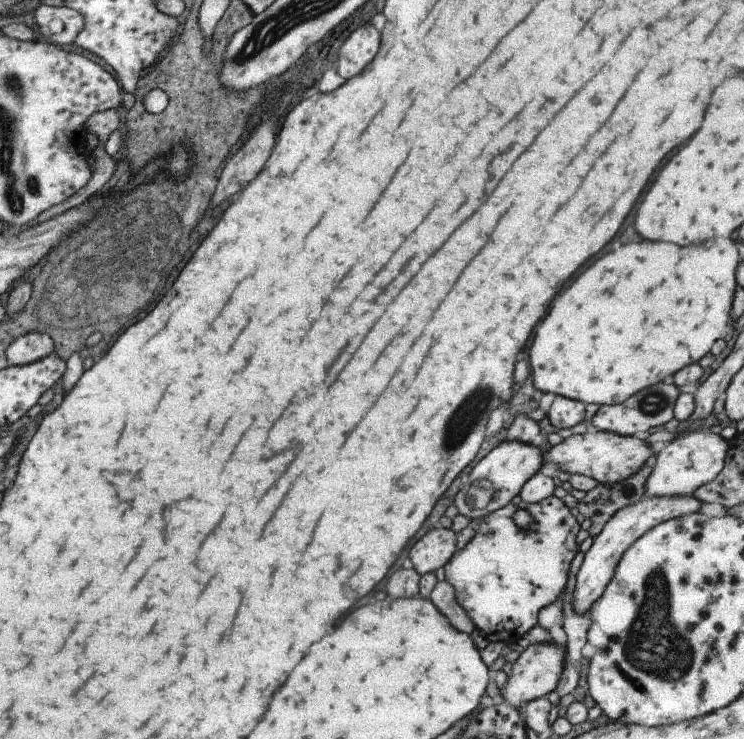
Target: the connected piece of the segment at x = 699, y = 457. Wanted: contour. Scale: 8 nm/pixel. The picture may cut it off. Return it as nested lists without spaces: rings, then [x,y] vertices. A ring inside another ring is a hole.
[[[708,429],[680,434],[656,455],[656,465],[645,484],[645,496],[693,495],[724,468],[728,445],[728,440],[722,435]]]

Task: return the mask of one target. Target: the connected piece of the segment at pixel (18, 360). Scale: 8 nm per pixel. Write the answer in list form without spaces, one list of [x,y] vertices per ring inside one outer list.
[[[31,332],[18,337],[7,348],[6,356],[10,365],[24,366],[46,358],[55,350],[52,337],[39,332]]]

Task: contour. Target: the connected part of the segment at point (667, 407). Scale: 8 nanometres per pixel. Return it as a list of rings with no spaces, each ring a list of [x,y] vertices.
[[[662,381],[653,384],[620,404],[600,406],[591,420],[592,429],[624,436],[636,436],[636,434],[648,432],[650,428],[664,426],[666,422],[675,417],[673,410],[679,394],[679,388],[674,383],[666,384]]]

